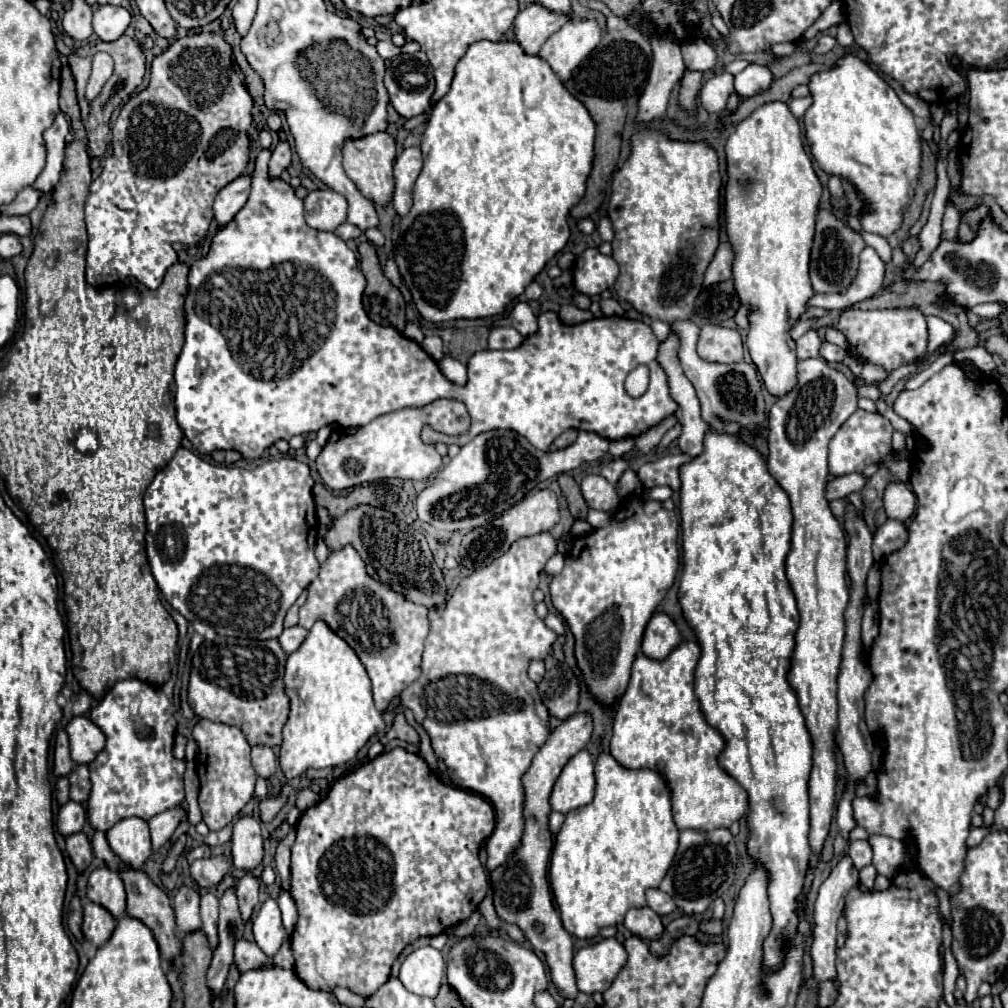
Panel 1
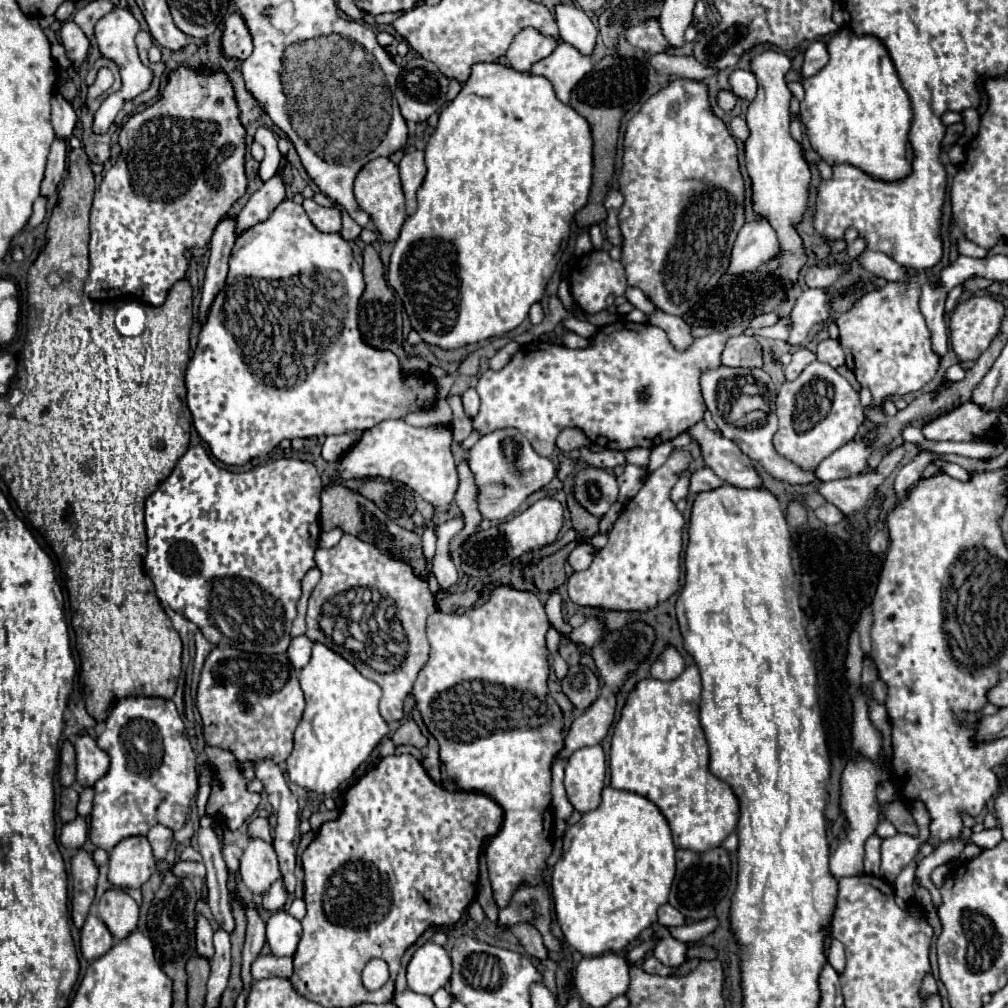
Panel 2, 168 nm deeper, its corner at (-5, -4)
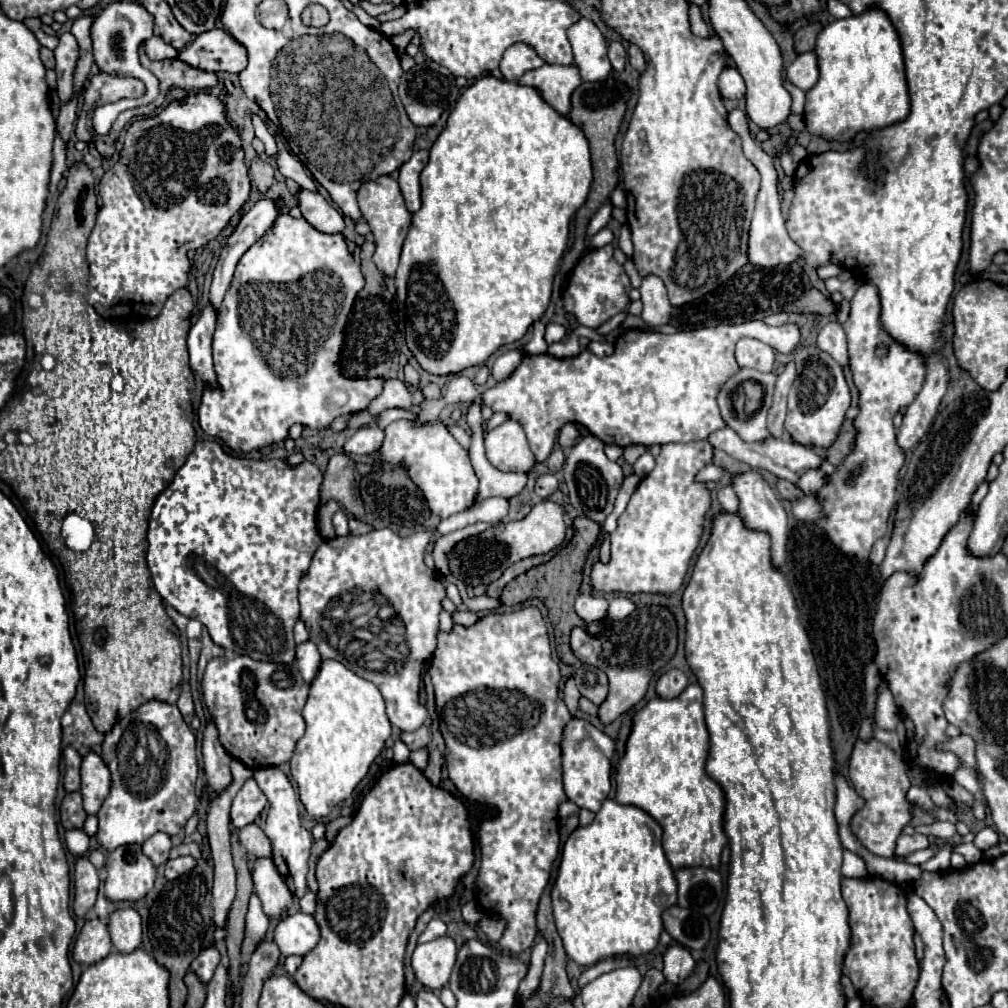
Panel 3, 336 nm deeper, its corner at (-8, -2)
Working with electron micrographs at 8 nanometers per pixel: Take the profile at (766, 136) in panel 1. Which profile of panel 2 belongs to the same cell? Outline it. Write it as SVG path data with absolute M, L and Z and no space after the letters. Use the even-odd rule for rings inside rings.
M763 50L751 58L751 72L755 74L759 86L755 100L747 108L747 126L751 136L745 142L747 172L753 182L753 210L769 220L781 242L781 256L771 260L767 270L775 274L783 284L795 282L807 260L803 242L795 232L795 224L803 218L811 182L811 170L803 158L801 146L789 134L791 92L785 84L785 72L789 68L791 60L775 50Z

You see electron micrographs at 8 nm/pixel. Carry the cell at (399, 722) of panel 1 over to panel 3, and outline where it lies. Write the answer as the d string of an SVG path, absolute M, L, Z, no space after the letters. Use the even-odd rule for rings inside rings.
M420 726L418 730L414 732L404 732L400 736L400 740L410 748L410 750L420 750L420 748L426 748L426 744L430 742L430 730L428 726Z

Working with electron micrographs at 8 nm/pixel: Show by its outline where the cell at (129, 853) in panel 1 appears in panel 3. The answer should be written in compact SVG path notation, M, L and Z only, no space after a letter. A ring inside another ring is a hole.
M130 844L130 846L120 846L114 852L108 854L106 858L106 868L108 868L108 878L104 884L104 892L108 900L138 900L148 894L148 890L154 886L156 880L156 866L152 860L142 852L140 844Z

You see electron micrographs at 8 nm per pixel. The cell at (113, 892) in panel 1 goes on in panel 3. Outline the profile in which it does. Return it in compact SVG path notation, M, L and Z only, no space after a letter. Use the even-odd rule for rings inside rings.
M118 908L110 914L108 932L118 952L130 952L142 944L140 914L134 908Z

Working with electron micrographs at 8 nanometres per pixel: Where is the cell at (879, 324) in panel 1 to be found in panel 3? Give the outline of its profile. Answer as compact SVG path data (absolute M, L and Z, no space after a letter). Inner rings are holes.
M864 282L856 290L850 300L850 316L842 326L848 340L850 370L854 374L854 384L860 390L860 412L854 420L858 436L852 454L838 466L838 472L832 474L832 480L818 494L826 518L820 518L816 524L826 530L828 538L842 552L868 558L872 544L886 536L888 518L896 504L898 470L904 464L904 452L896 444L892 418L902 406L908 406L922 388L926 358L920 352L908 350L882 328L878 288L870 282ZM878 344L888 346L886 356L876 356Z

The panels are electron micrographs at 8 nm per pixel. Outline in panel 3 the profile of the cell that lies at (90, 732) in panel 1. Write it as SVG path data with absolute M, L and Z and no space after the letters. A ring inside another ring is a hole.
M88 752L82 758L82 786L80 792L84 796L84 810L88 814L96 814L98 806L102 806L102 798L106 798L106 794L110 792L110 768L108 764L96 754L96 752Z

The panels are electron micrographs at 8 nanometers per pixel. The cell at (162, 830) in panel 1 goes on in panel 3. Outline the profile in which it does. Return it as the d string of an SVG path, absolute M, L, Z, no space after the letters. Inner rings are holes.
M158 832L154 836L150 836L144 844L142 844L142 850L144 854L156 864L164 864L168 860L168 854L170 854L170 848L172 848L172 842L170 842L170 836L164 834L164 832Z

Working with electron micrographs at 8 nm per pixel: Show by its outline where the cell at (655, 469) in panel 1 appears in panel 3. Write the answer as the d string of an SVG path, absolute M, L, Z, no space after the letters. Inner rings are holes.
M730 486L718 488L718 502L720 502L720 506L722 506L724 510L728 510L728 512L738 510L738 498L736 498L736 494L734 494L734 490L732 490Z

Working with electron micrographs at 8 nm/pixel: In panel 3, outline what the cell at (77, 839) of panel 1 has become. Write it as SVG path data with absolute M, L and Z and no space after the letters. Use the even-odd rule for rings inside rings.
M80 856L76 862L76 876L74 876L74 914L78 918L86 918L90 908L96 902L98 894L98 870L94 868L92 862L88 862L86 856Z

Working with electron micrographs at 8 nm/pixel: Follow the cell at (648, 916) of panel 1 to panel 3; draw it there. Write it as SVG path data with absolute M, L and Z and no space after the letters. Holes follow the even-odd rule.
M670 946L664 954L664 976L668 982L682 982L686 976L692 974L696 962L692 958L692 954L684 948L684 946Z

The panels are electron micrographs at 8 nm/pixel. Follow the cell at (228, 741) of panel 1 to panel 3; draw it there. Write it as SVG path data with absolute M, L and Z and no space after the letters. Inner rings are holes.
M254 778L248 780L232 800L232 826L236 830L252 824L264 810L266 796L258 788Z

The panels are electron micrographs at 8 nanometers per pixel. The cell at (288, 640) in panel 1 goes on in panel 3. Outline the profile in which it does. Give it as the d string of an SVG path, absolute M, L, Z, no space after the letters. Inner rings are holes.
M306 640L302 644L296 646L296 662L298 662L298 668L300 668L300 674L304 676L304 680L310 684L314 674L318 672L318 666L320 666L320 652L316 648L316 644L312 640Z

